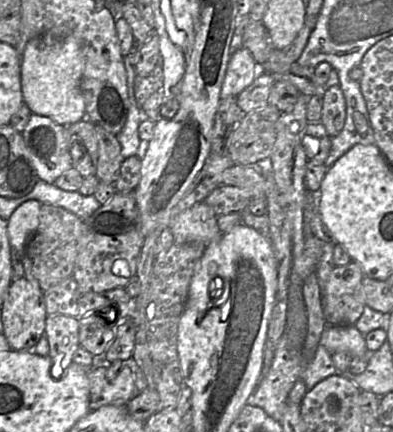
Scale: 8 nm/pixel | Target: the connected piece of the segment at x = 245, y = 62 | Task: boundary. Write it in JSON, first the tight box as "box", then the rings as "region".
{"box":[220,48,259,98],"region":[[[241,48],[231,55],[222,83],[220,98],[236,97],[252,84],[259,74],[259,66],[246,48]]]}

